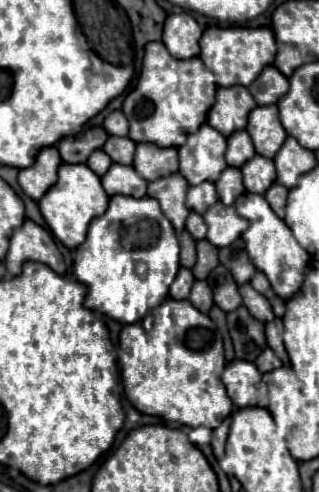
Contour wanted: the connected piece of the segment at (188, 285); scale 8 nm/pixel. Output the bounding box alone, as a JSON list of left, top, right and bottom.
[170,268,194,300]

